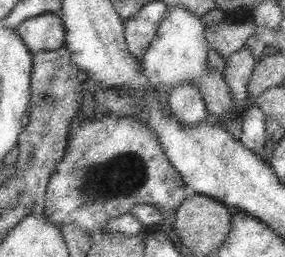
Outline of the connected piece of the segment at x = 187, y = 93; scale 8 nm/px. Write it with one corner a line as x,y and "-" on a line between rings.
191,80
173,86
172,90
165,94
165,98
169,112
181,124
197,124
210,117
200,90

